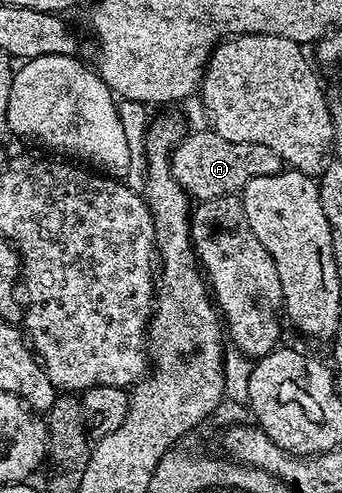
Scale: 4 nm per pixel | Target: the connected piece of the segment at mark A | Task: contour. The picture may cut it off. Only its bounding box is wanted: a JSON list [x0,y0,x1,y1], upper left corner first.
[171,130,284,202]

